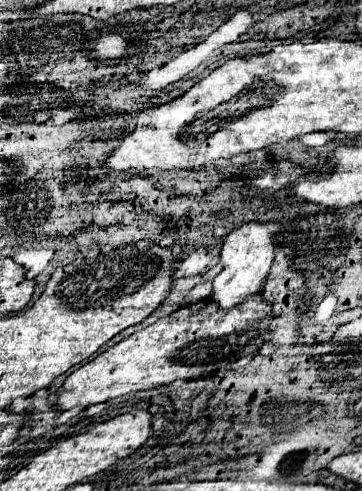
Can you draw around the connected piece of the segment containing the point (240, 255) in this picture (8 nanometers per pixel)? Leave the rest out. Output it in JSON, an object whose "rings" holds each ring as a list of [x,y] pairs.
{"rings":[[[249,222],[249,224],[241,224],[225,238],[225,244],[221,248],[221,262],[225,264],[225,268],[213,280],[213,300],[219,302],[221,308],[233,308],[239,302],[245,302],[247,296],[255,294],[261,288],[275,260],[275,248],[277,248],[275,236],[279,232],[281,232],[279,224]]]}

